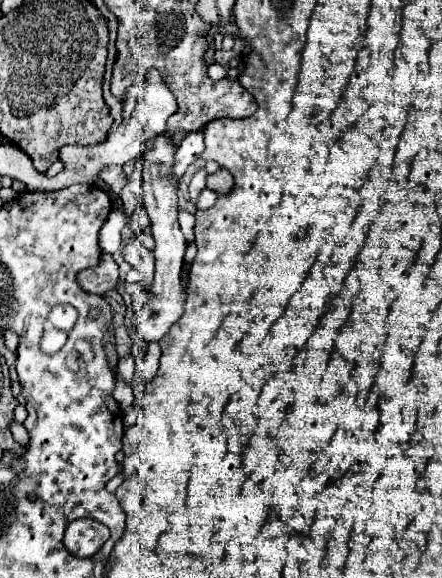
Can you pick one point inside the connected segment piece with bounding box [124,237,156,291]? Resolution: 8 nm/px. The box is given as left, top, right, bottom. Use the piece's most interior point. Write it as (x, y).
(142, 260)

